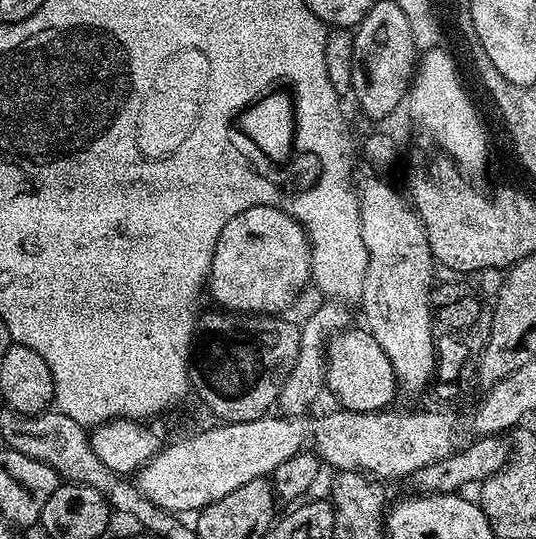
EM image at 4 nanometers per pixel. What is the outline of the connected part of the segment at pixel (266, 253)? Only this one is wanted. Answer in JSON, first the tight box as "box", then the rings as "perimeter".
{"box":[207,206,313,314],"perimeter":[[[251,206],[251,210],[243,210],[243,214],[235,214],[235,218],[231,218],[231,222],[227,222],[227,226],[223,226],[223,230],[219,234],[219,242],[215,246],[215,254],[211,262],[211,270],[207,281],[208,295],[213,295],[213,300],[218,309],[226,312],[240,312],[242,314],[281,314],[284,308],[300,294],[311,280],[313,270],[313,254],[309,242],[309,236],[305,233],[305,229],[301,227],[301,223],[293,220],[283,210],[272,208],[271,206]]]}

